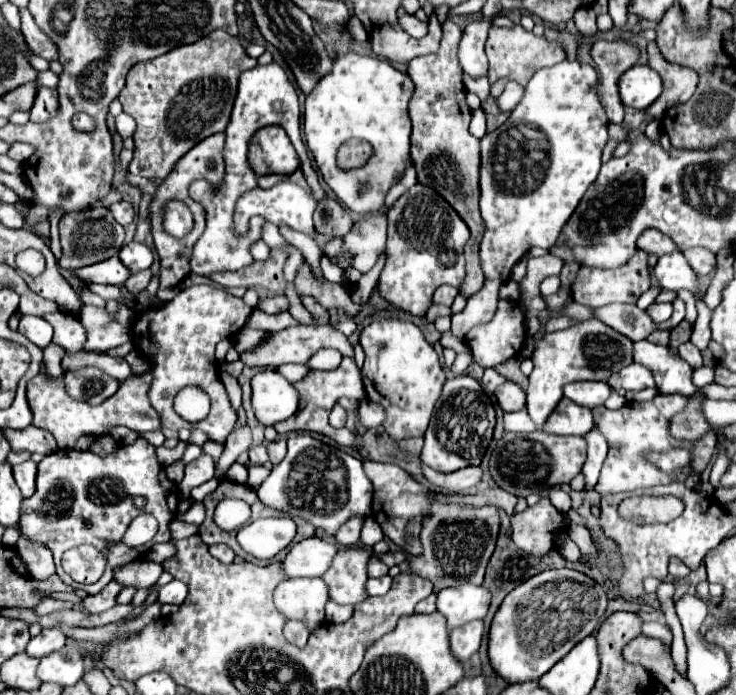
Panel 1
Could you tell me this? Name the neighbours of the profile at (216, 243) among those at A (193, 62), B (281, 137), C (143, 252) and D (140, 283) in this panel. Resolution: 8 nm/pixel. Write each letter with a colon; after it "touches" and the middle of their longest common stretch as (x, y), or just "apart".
A: touches (236, 95)
B: touches (259, 130)
C: apart
D: apart

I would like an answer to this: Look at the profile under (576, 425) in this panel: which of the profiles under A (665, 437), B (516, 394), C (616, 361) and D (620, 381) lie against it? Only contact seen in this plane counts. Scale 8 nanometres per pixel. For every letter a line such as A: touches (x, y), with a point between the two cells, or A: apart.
A: touches (593, 418)
B: apart
C: touches (552, 412)
D: apart

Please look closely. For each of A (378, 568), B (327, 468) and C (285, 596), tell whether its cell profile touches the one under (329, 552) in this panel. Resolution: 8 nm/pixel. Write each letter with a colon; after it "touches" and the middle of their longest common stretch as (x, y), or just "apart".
A: apart
B: touches (326, 536)
C: touches (303, 576)

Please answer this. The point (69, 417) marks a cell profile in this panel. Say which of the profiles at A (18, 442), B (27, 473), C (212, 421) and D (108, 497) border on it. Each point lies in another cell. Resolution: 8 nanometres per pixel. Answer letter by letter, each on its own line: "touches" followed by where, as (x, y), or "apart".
A: touches (48, 432)
B: apart
C: touches (150, 399)
D: touches (65, 449)

